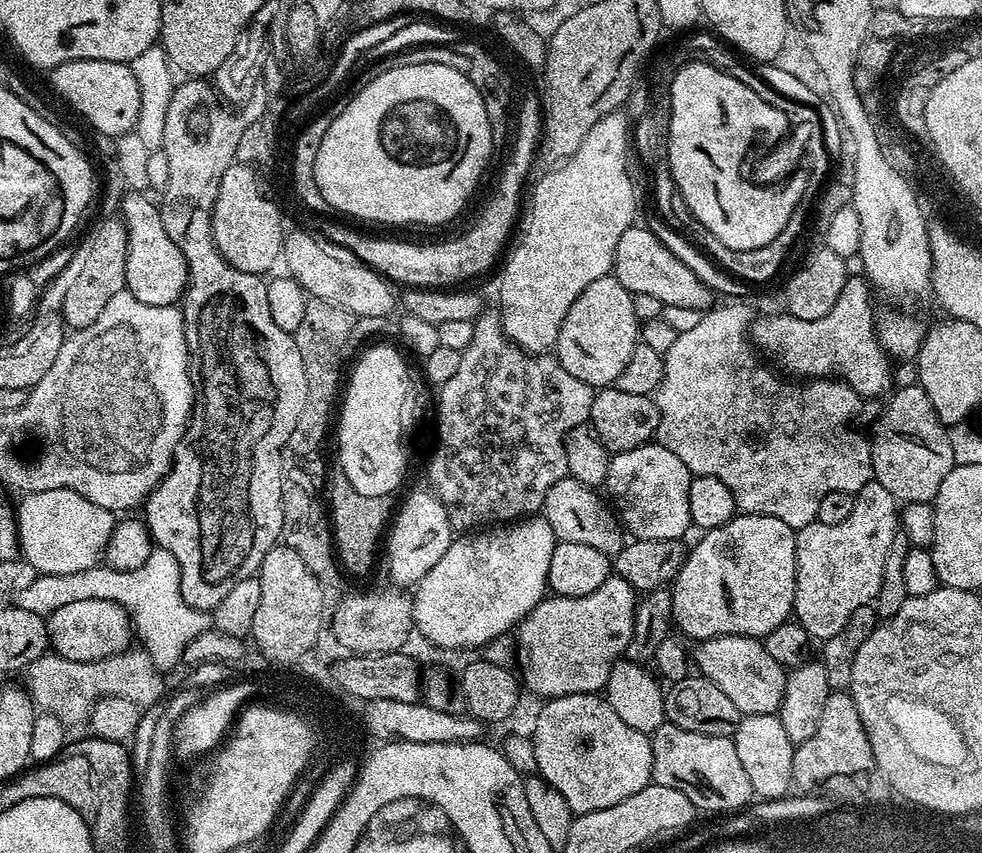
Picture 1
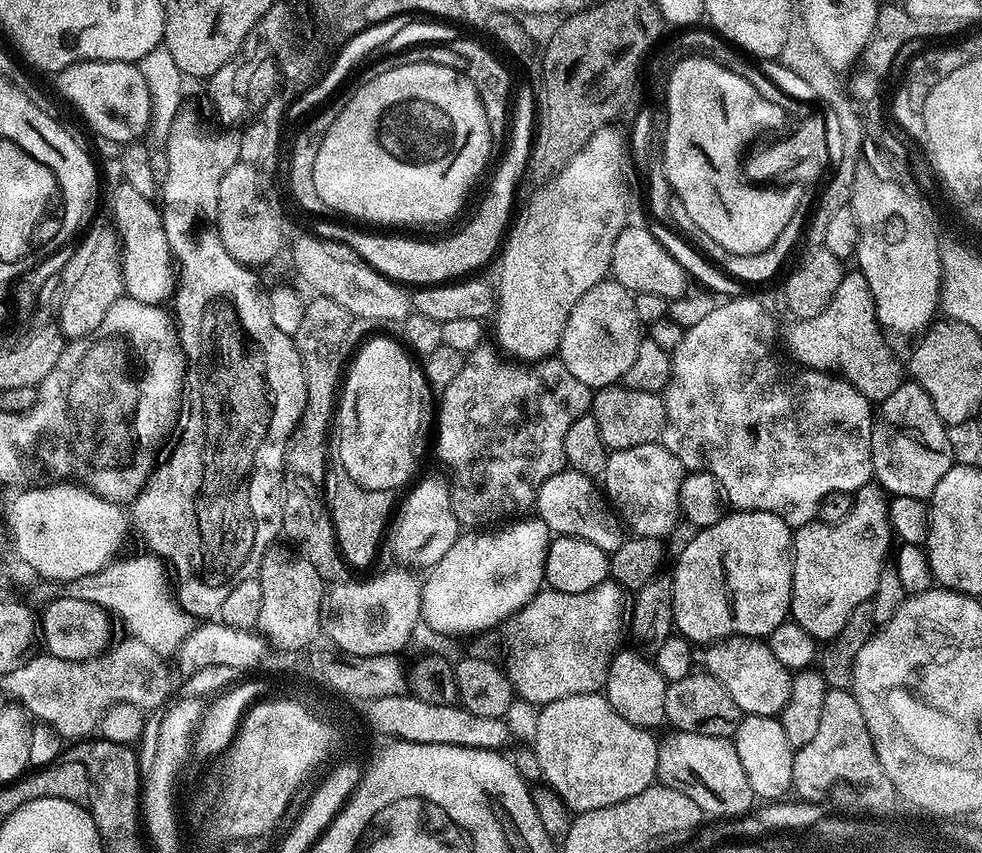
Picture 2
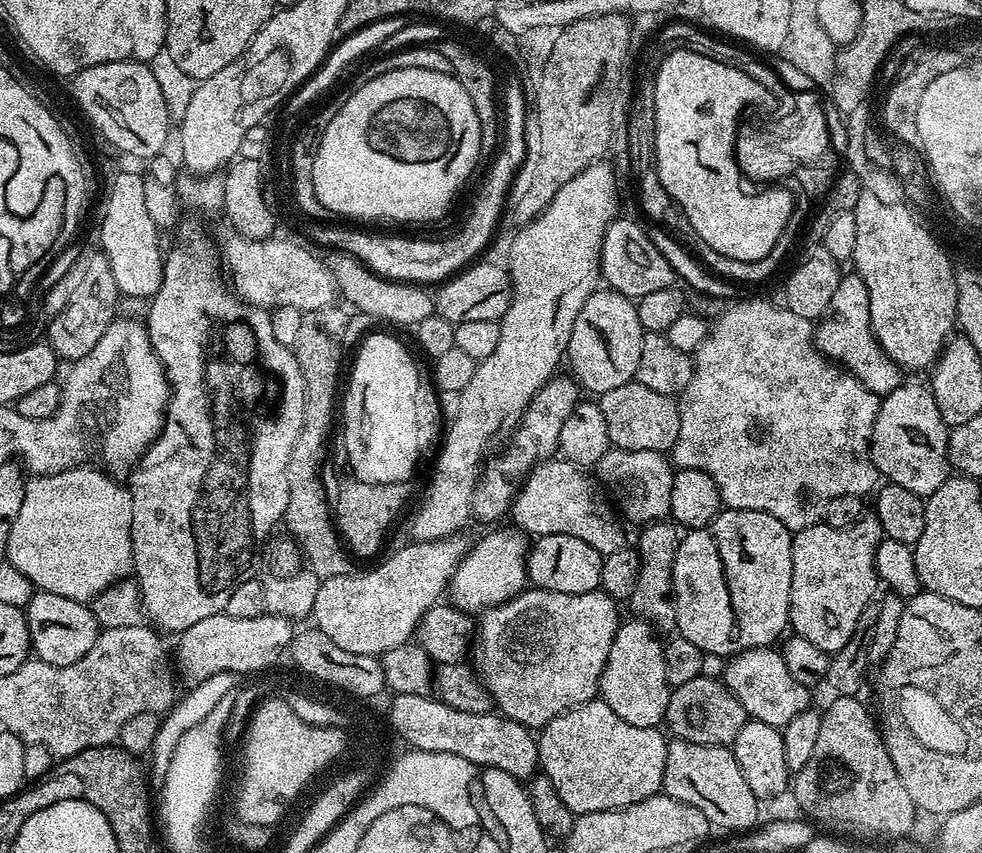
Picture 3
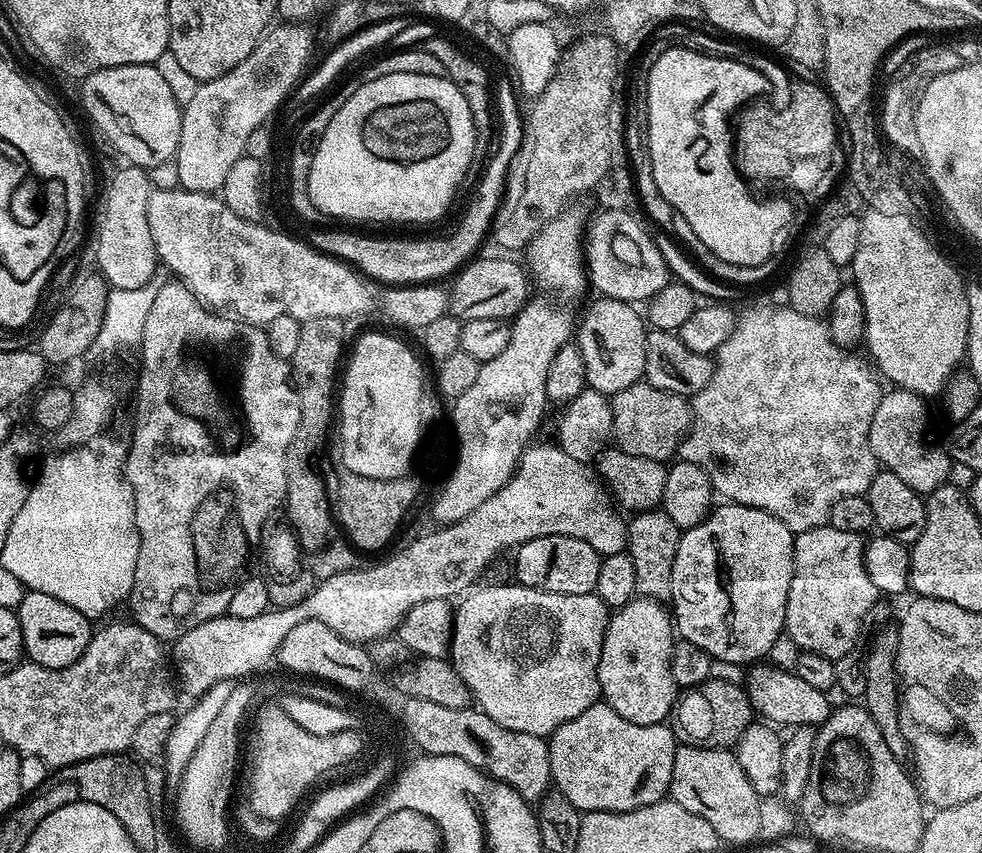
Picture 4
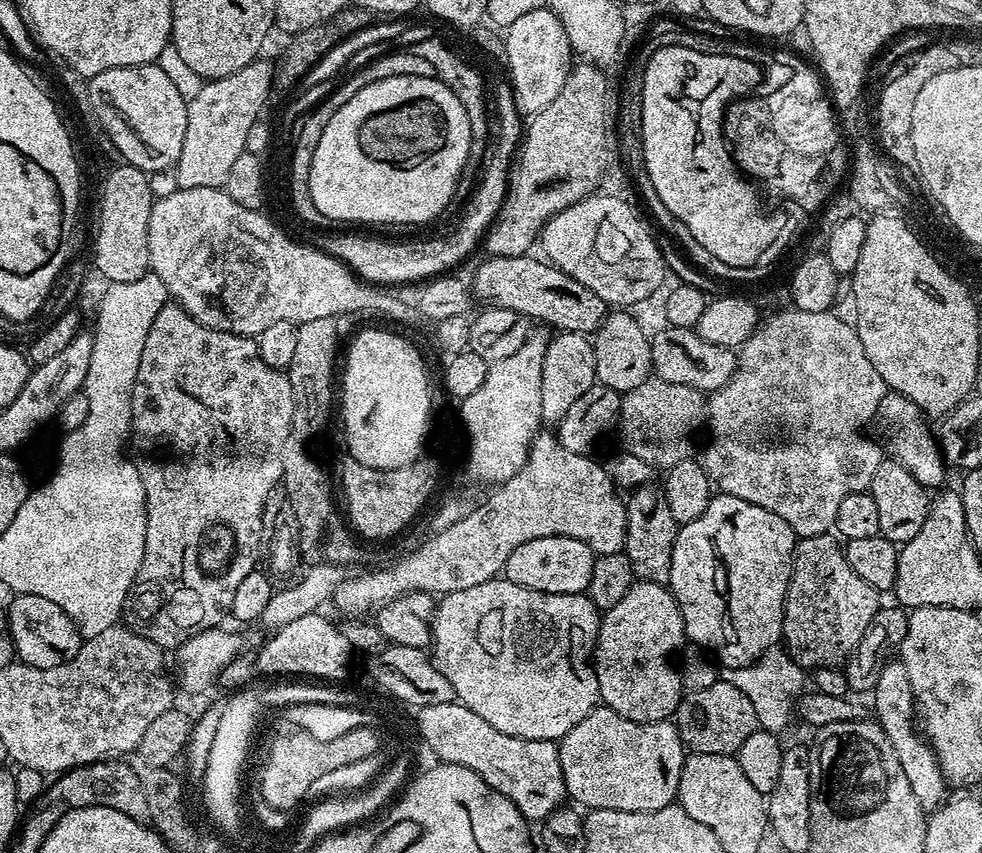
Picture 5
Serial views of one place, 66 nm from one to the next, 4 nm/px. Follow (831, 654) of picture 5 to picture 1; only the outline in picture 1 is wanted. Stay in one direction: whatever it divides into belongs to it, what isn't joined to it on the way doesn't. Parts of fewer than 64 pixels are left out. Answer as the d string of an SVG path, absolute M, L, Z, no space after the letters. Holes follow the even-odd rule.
M853 506L850 518L846 522L838 522L838 526L811 523L796 532L796 606L795 619L808 632L809 637L823 642L834 638L838 630L846 624L854 610L871 605L880 592L884 567L888 561L888 553L897 543L898 516L892 512L876 512L871 516L868 512L860 512Z

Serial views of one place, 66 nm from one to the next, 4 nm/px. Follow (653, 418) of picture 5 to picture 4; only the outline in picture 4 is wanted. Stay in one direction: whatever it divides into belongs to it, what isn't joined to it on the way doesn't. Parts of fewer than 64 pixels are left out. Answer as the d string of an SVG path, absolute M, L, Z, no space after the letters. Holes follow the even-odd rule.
M641 382L634 386L626 386L626 390L618 390L612 401L612 440L615 447L621 448L626 454L638 454L638 458L650 458L668 462L679 453L680 443L688 435L692 427L692 406L689 397L679 396L670 390L658 390L658 386Z

